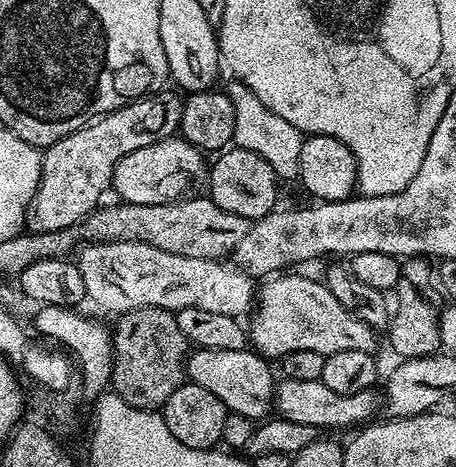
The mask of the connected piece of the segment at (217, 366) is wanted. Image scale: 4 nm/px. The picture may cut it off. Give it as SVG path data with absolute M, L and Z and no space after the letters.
M194 347L185 361L185 374L190 384L203 386L211 390L219 402L235 414L243 414L248 420L260 422L270 415L273 402L275 379L269 369L270 361L266 357L250 350L211 350Z

